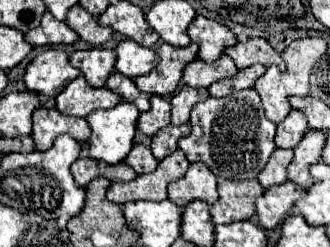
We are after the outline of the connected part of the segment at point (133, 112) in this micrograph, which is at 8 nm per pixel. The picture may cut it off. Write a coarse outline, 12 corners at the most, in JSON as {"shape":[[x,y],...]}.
{"shape":[[126,101],[86,117],[90,157],[110,165],[134,145],[140,111]]}

